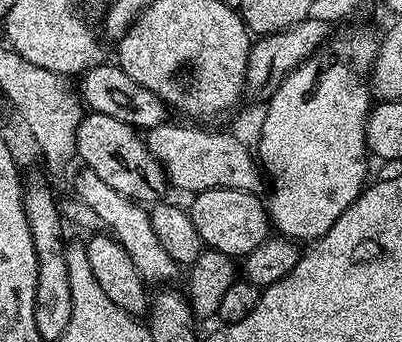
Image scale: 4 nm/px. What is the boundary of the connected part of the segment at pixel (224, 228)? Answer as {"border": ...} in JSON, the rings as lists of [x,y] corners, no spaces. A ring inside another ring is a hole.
{"border":[[[211,189],[195,194],[191,198],[190,212],[192,222],[209,249],[227,253],[233,259],[242,259],[254,247],[267,241],[270,236],[268,210],[256,193],[234,191],[233,189]]]}

